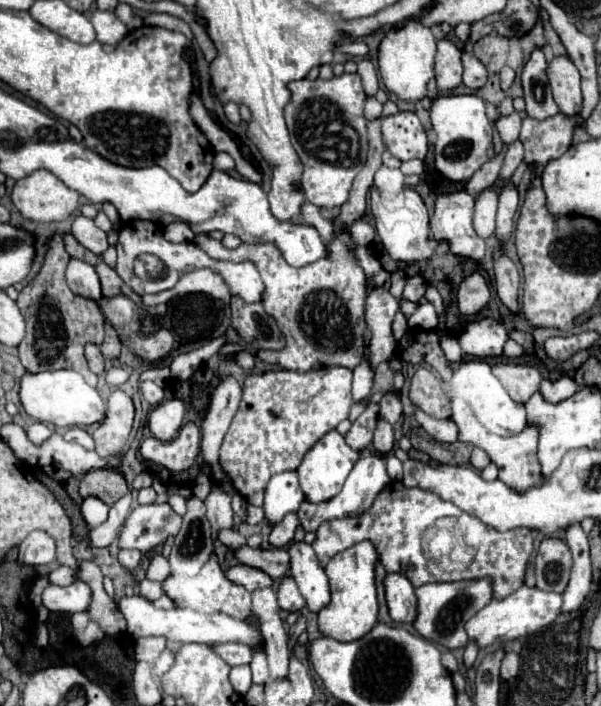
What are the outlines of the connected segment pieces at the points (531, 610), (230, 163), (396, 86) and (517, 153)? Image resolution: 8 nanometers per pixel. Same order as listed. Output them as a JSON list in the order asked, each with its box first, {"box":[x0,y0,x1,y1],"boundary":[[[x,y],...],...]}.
[{"box":[466,584,562,648],"boundary":[[[524,584],[518,592],[506,596],[502,600],[494,598],[474,618],[470,618],[470,622],[466,622],[466,632],[468,632],[470,640],[478,642],[480,648],[500,644],[500,642],[510,642],[520,636],[530,636],[530,634],[538,632],[540,628],[552,624],[556,620],[556,616],[560,614],[560,608],[562,608],[562,594],[528,588]]]},{"box":[212,152,234,170],"boundary":[[[218,152],[216,156],[214,156],[214,164],[212,164],[216,170],[232,170],[234,168],[234,160],[232,160],[232,156],[230,154],[226,154],[226,152]]]},{"box":[378,20,436,102],"boundary":[[[408,20],[402,28],[390,28],[384,34],[384,40],[378,50],[378,70],[388,92],[394,92],[400,100],[418,102],[426,96],[428,82],[434,78],[434,56],[436,56],[436,38],[430,28]]]},{"box":[500,140,524,178],"boundary":[[[520,140],[512,142],[506,156],[504,156],[504,166],[502,166],[502,172],[500,172],[500,178],[510,178],[514,174],[514,170],[518,168],[518,164],[522,162],[524,158],[524,146]]]}]

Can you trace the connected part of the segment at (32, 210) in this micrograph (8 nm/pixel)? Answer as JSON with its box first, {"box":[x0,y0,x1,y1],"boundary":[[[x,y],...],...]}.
{"box":[12,170,80,222],"boundary":[[[36,170],[16,180],[12,202],[24,218],[36,222],[66,220],[80,202],[80,194],[70,190],[48,170]]]}

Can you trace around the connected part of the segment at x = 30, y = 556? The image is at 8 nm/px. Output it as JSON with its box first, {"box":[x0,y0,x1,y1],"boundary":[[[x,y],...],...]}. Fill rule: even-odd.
{"box":[18,530,56,566],"boundary":[[[36,530],[24,538],[24,542],[18,548],[18,558],[26,566],[46,566],[56,558],[56,546],[54,540],[42,532]]]}

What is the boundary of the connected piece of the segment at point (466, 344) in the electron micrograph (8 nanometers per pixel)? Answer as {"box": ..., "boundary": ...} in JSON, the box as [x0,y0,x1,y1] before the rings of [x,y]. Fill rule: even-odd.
{"box":[460,318,506,358],"boundary":[[[484,318],[484,322],[468,322],[460,334],[460,346],[464,354],[476,358],[501,356],[506,340],[506,328],[492,318]]]}

